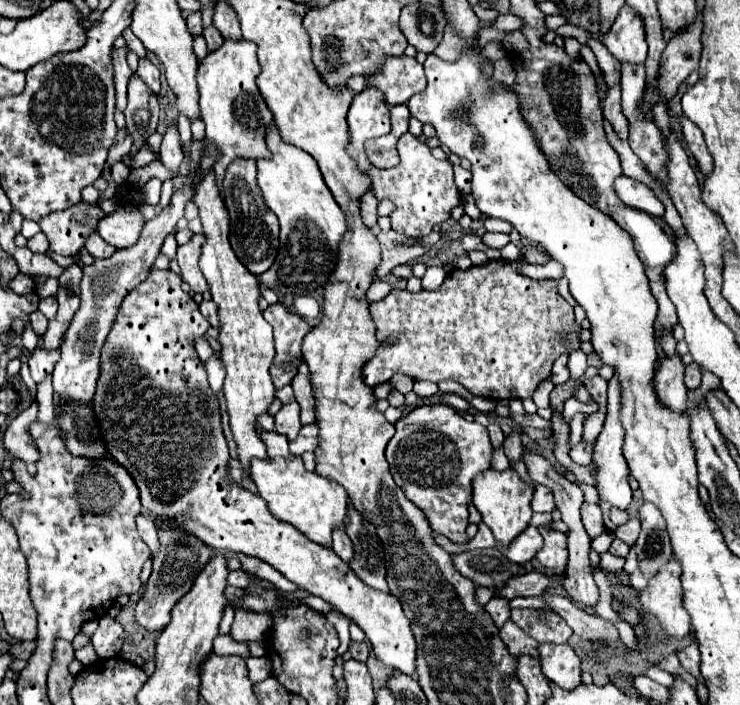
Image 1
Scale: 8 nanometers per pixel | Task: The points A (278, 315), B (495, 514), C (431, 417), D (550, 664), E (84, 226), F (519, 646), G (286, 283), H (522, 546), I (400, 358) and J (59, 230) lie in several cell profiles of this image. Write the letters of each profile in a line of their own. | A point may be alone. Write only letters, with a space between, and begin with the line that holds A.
A
B
C
D
E J
F
G
H
I

